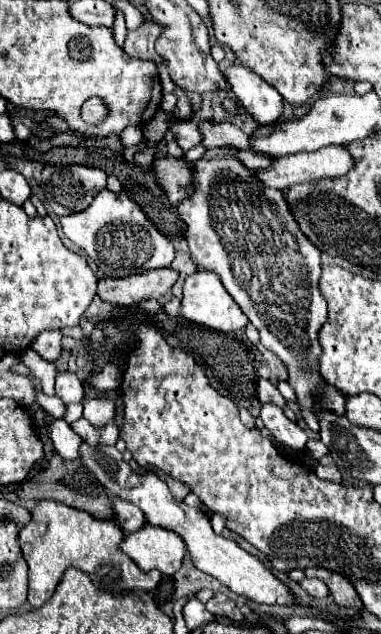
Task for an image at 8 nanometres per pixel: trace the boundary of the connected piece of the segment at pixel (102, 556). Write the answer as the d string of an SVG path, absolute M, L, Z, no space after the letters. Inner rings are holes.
M41 500L31 510L31 520L19 530L19 544L25 562L29 564L29 604L41 608L55 592L63 572L67 568L79 568L87 572L99 590L119 594L119 580L123 590L143 588L153 590L161 580L159 570L143 572L127 554L119 550L123 532L115 520L99 520L83 510L75 510L55 500Z

